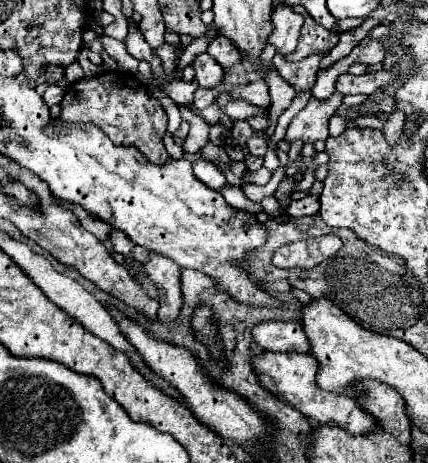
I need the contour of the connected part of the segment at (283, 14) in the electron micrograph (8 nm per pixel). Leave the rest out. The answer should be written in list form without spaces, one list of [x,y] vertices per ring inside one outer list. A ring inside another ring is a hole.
[[[287,4],[277,6],[271,14],[273,32],[269,34],[269,42],[277,48],[281,56],[289,56],[297,48],[299,30],[303,24],[303,16],[295,14]]]

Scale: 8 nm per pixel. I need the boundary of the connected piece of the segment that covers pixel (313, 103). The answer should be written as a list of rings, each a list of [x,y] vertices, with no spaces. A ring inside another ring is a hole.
[[[333,94],[329,100],[317,100],[311,97],[309,104],[291,120],[285,134],[285,140],[292,144],[295,140],[303,140],[304,144],[325,140],[329,136],[329,119],[339,106],[341,106],[341,94]]]

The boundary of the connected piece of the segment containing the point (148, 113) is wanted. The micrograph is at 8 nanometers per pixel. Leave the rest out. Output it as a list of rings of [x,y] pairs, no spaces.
[[[103,72],[95,78],[81,78],[67,86],[61,100],[59,122],[91,122],[99,126],[111,142],[133,144],[145,152],[153,164],[165,164],[171,156],[163,146],[163,136],[167,128],[167,112],[161,102],[143,86],[135,76],[127,72]]]

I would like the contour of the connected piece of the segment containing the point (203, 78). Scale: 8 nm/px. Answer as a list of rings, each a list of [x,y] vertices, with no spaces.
[[[207,52],[197,54],[195,60],[191,62],[191,68],[195,70],[195,80],[201,88],[213,88],[221,82],[223,68]]]

